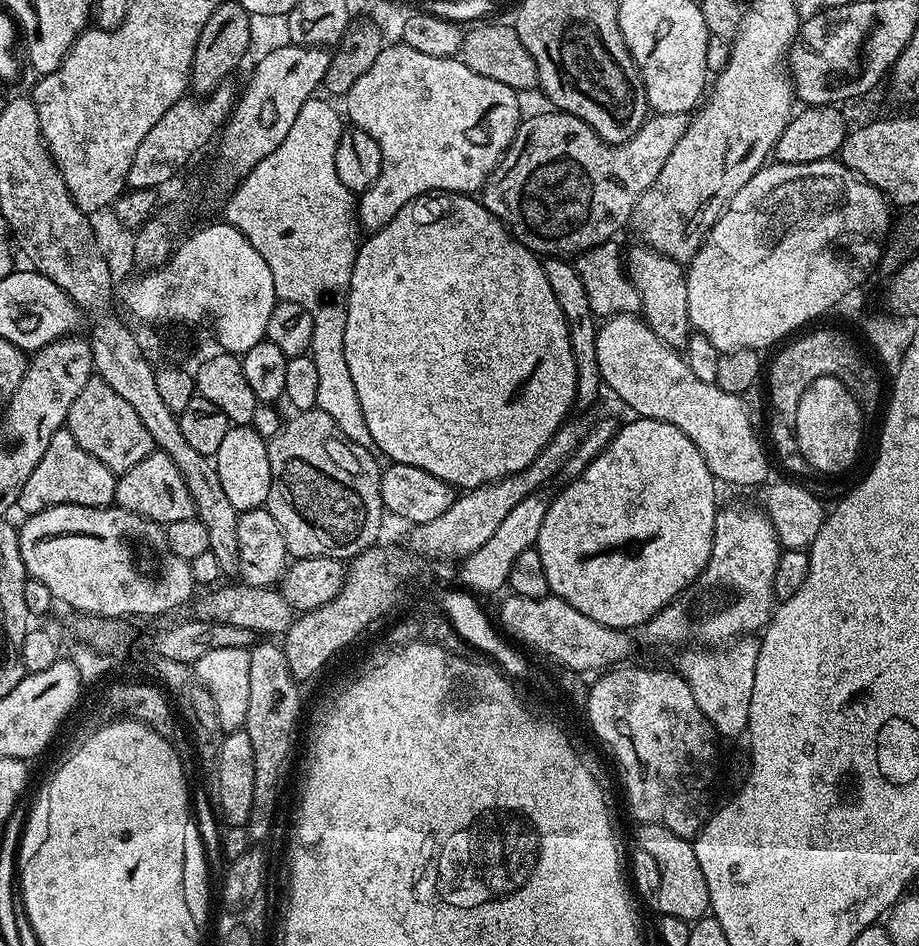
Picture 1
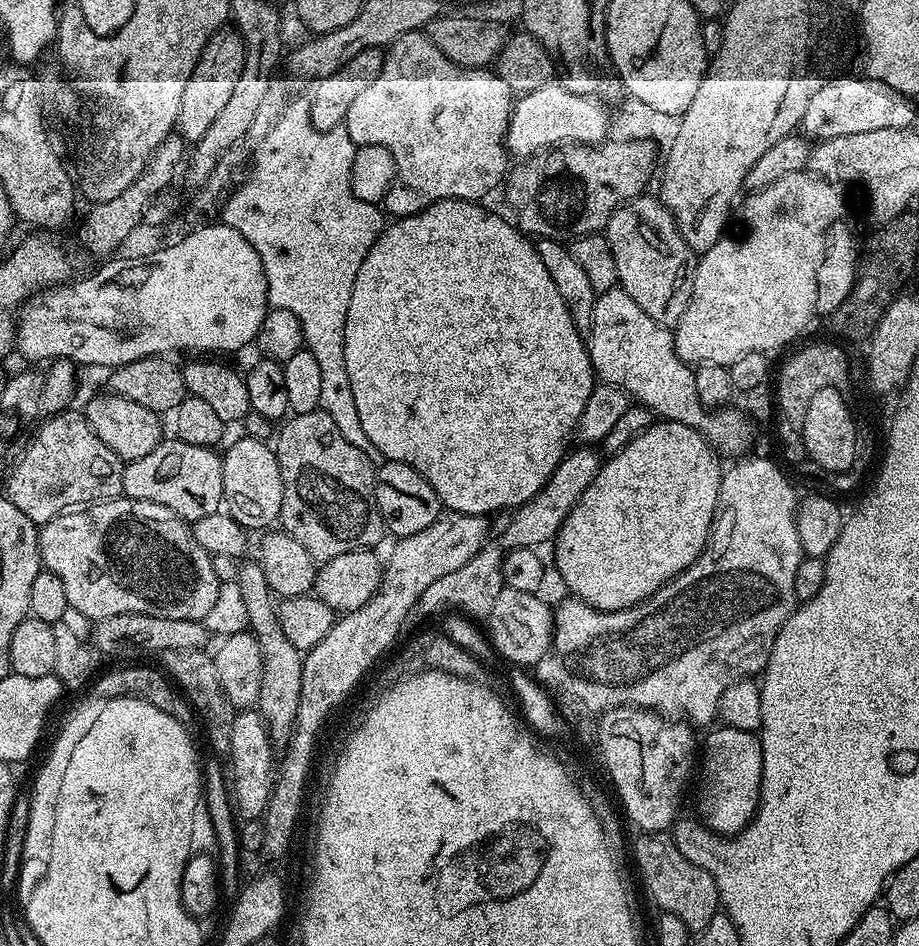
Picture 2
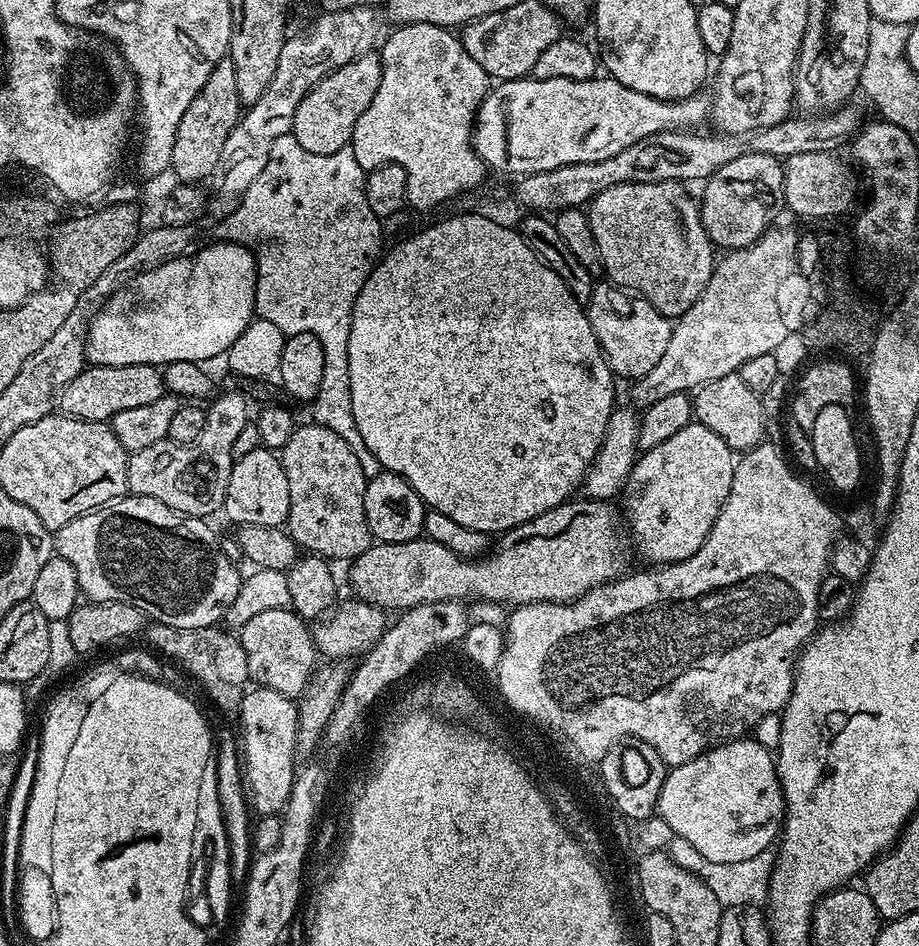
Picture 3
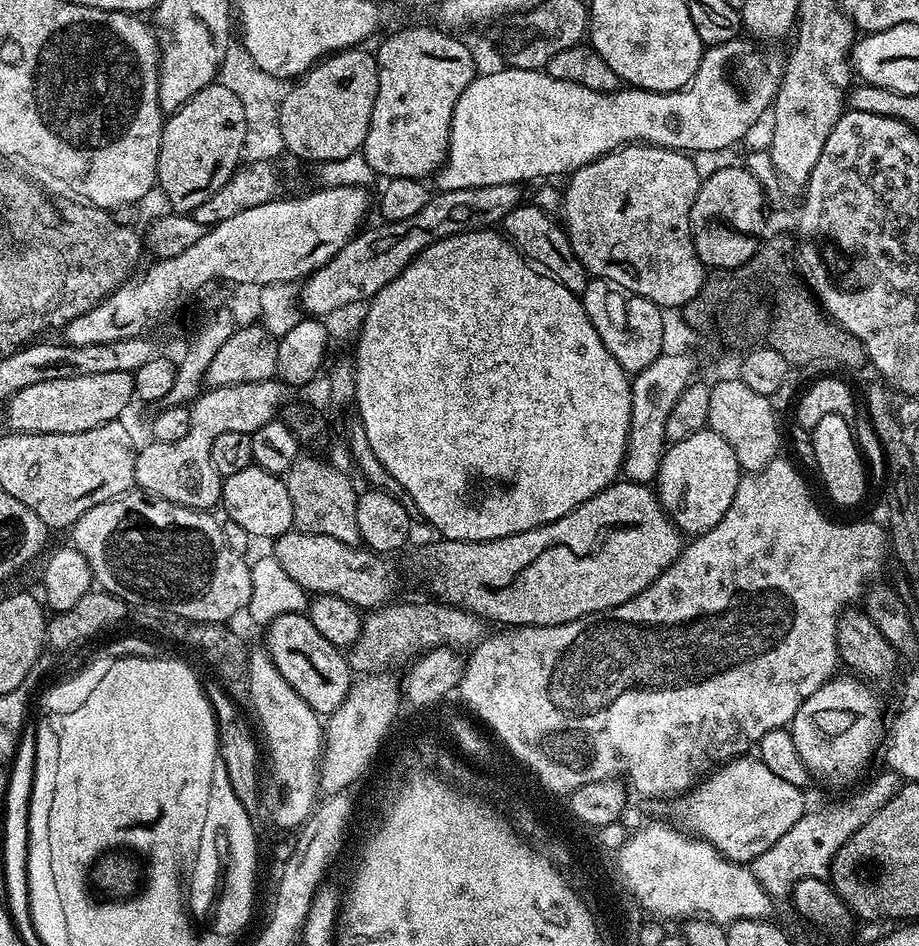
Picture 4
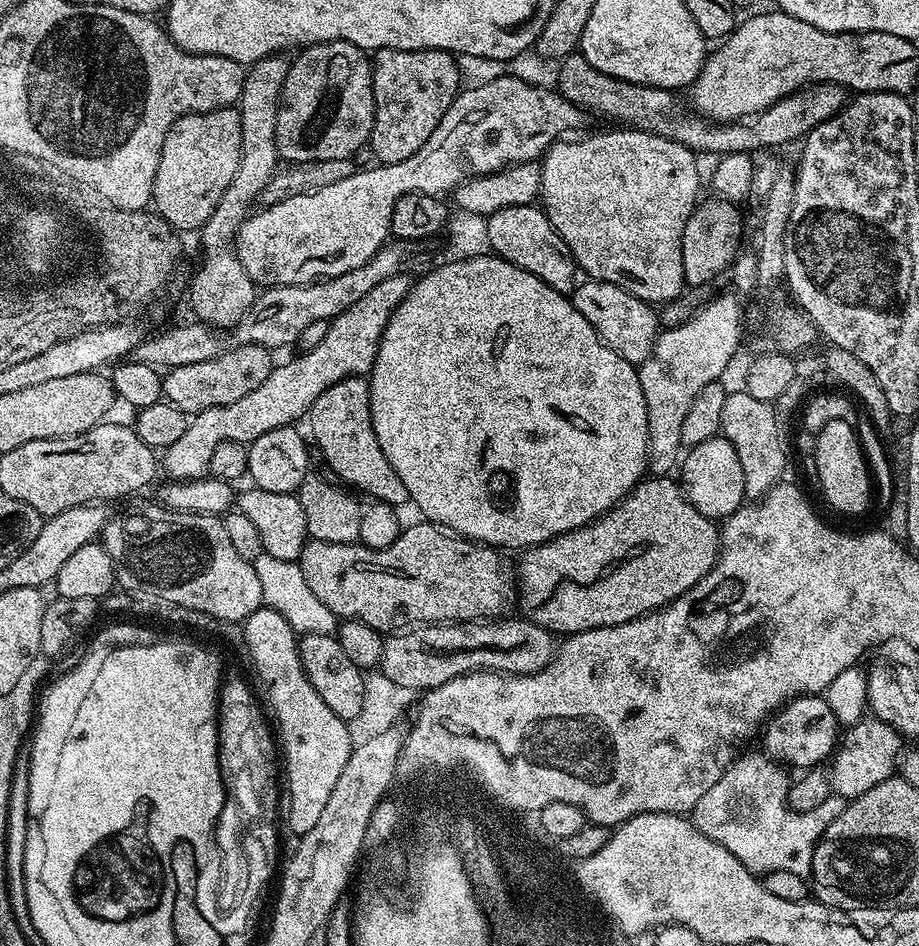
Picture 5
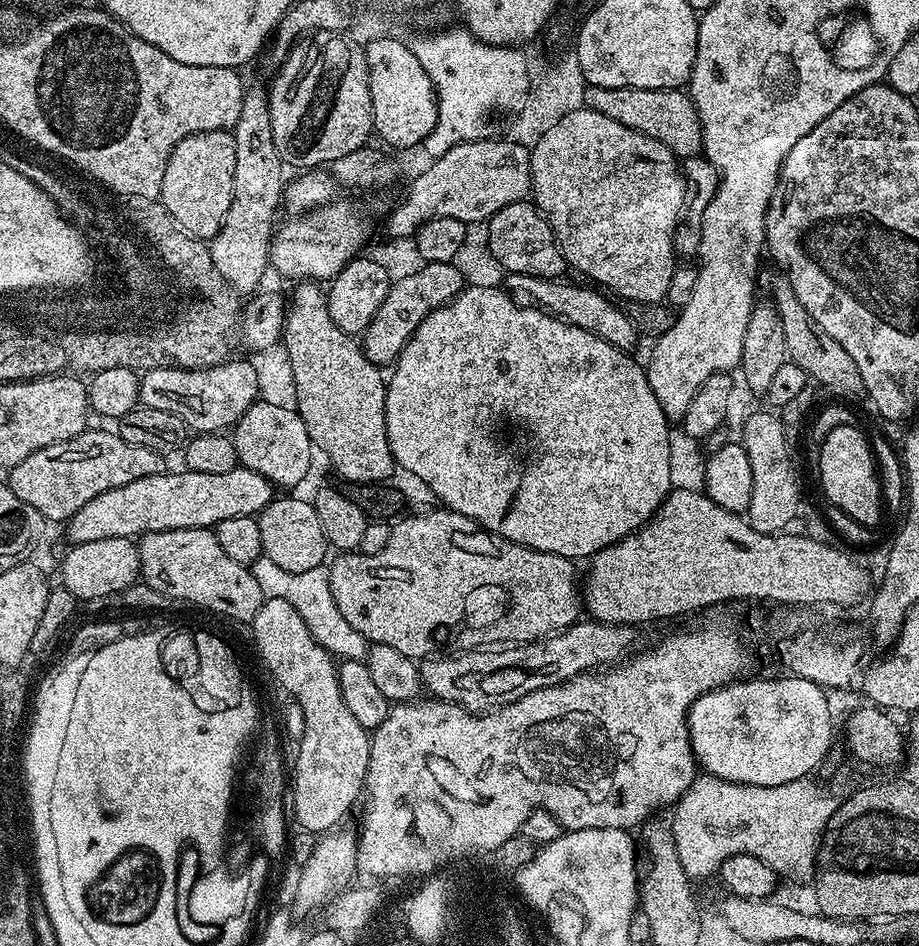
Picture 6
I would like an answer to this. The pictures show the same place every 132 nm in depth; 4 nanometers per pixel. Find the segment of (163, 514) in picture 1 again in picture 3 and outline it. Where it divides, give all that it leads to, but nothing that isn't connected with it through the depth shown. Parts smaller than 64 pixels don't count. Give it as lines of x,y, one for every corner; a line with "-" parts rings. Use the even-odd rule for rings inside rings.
224,392
218,396
211,401
206,427
194,442
175,444
167,439
129,455
126,478
131,495
158,498
158,502
166,502
166,506
186,516
208,518
211,512
223,509
234,463
232,447
242,426
249,424
250,416
242,393

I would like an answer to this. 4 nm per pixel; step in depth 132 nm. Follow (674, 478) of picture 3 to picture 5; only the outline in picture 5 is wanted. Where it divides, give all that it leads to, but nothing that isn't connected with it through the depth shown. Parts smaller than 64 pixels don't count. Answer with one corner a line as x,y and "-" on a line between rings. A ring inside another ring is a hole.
723,434
687,449
683,453
679,472
678,480
685,496
703,516
709,516
712,520
720,522
734,515
741,504
745,503
742,462
738,462
734,446
730,446
730,442

